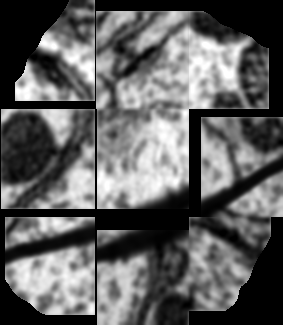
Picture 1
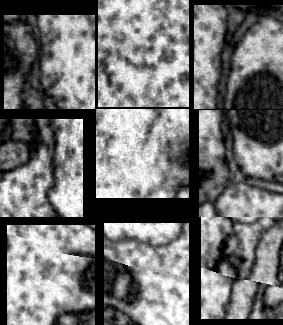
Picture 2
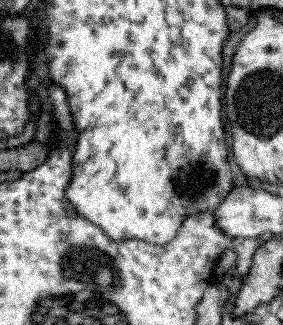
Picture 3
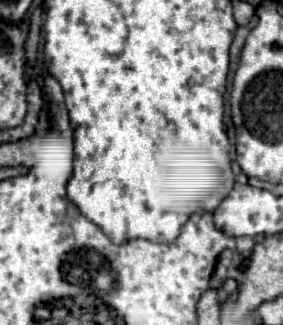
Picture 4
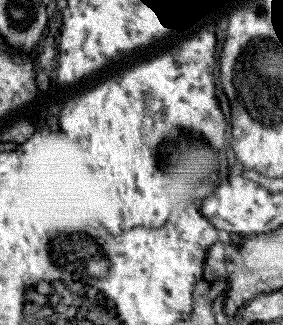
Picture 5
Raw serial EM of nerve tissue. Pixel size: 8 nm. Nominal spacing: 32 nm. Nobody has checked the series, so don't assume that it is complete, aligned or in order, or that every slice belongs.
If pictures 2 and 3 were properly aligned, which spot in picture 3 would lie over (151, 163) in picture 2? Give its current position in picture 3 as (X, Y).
(159, 189)

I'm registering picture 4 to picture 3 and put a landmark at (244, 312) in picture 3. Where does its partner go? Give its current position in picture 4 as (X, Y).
(248, 311)

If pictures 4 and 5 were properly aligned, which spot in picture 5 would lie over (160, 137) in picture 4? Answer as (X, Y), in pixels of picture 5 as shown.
(146, 114)

